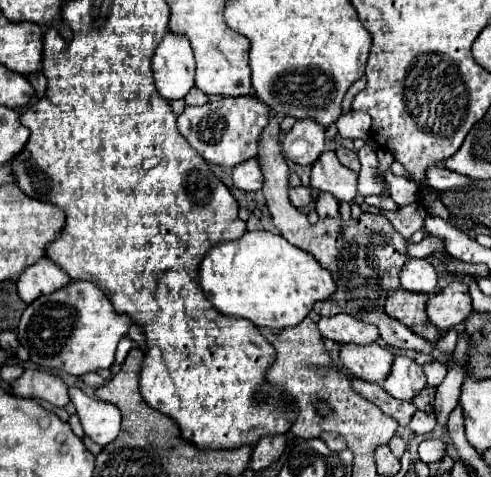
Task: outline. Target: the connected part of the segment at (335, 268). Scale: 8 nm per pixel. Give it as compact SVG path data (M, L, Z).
M272 113L272 121L268 123L268 129L264 129L264 149L260 151L260 165L264 167L264 197L266 205L272 217L272 223L278 227L278 231L284 235L286 241L292 245L312 253L322 267L326 267L336 283L336 291L326 301L316 301L314 311L318 315L336 315L336 313L350 313L358 317L360 321L374 323L380 329L382 339L388 345L400 347L400 349L414 349L432 353L434 359L448 363L450 357L436 351L434 343L424 341L416 333L412 333L404 323L392 319L384 311L384 297L386 291L398 289L400 281L400 269L406 263L406 239L392 227L388 217L384 213L362 213L358 219L342 221L336 219L320 219L320 225L310 225L308 217L298 211L292 201L288 199L288 163L286 157L280 151L278 145L278 133L280 133L280 119Z

